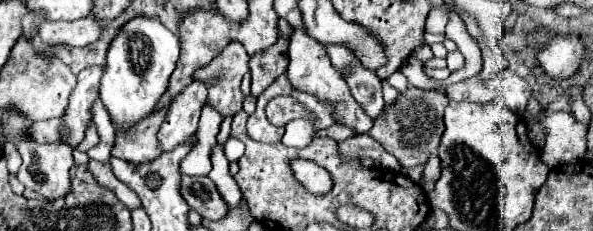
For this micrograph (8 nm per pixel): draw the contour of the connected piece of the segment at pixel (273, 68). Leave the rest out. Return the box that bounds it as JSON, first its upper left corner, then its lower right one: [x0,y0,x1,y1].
[249,19,295,97]

